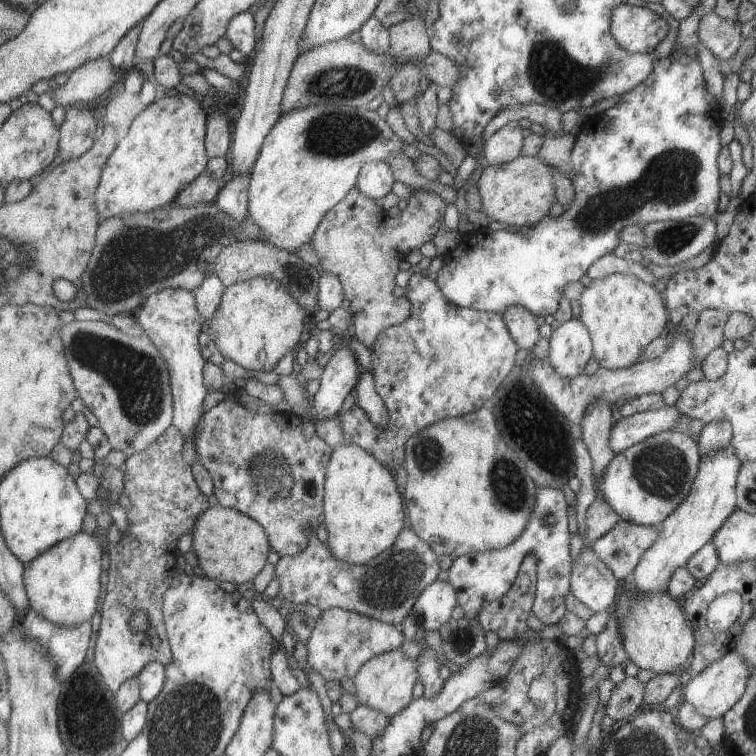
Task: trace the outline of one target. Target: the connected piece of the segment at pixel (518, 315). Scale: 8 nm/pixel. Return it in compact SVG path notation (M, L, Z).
M512 305L505 308L502 314L509 333L516 341L519 348L531 350L541 338L536 323L536 315L530 309L520 305Z

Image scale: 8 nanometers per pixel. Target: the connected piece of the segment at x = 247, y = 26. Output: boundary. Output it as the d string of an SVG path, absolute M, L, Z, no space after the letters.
M247 10L238 13L227 24L225 37L237 48L245 58L257 47L256 30L258 26L254 21L254 15Z

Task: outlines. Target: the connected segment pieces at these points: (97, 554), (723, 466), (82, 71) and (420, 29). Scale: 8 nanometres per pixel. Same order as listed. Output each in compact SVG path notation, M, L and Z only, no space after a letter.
M80 530L23 564L23 581L30 608L51 623L65 627L90 619L100 592L101 558L102 547L95 534Z
M730 444L720 450L710 450L701 456L698 474L692 483L692 492L682 504L661 523L660 538L642 554L630 576L630 588L639 593L660 594L667 592L672 572L686 563L698 552L724 524L727 516L737 509L737 476L742 462Z
M109 57L89 60L75 68L63 86L53 85L50 94L54 102L68 108L73 103L90 105L106 90L117 84L122 71L115 71Z
M412 17L407 21L392 25L389 30L390 52L400 60L410 60L416 57L425 57L431 51L429 36L427 33L427 24L420 17Z

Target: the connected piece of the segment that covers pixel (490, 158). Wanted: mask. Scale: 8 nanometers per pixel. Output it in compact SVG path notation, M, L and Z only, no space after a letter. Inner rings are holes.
M510 121L483 144L484 157L490 165L501 165L517 159L523 149L522 122Z

